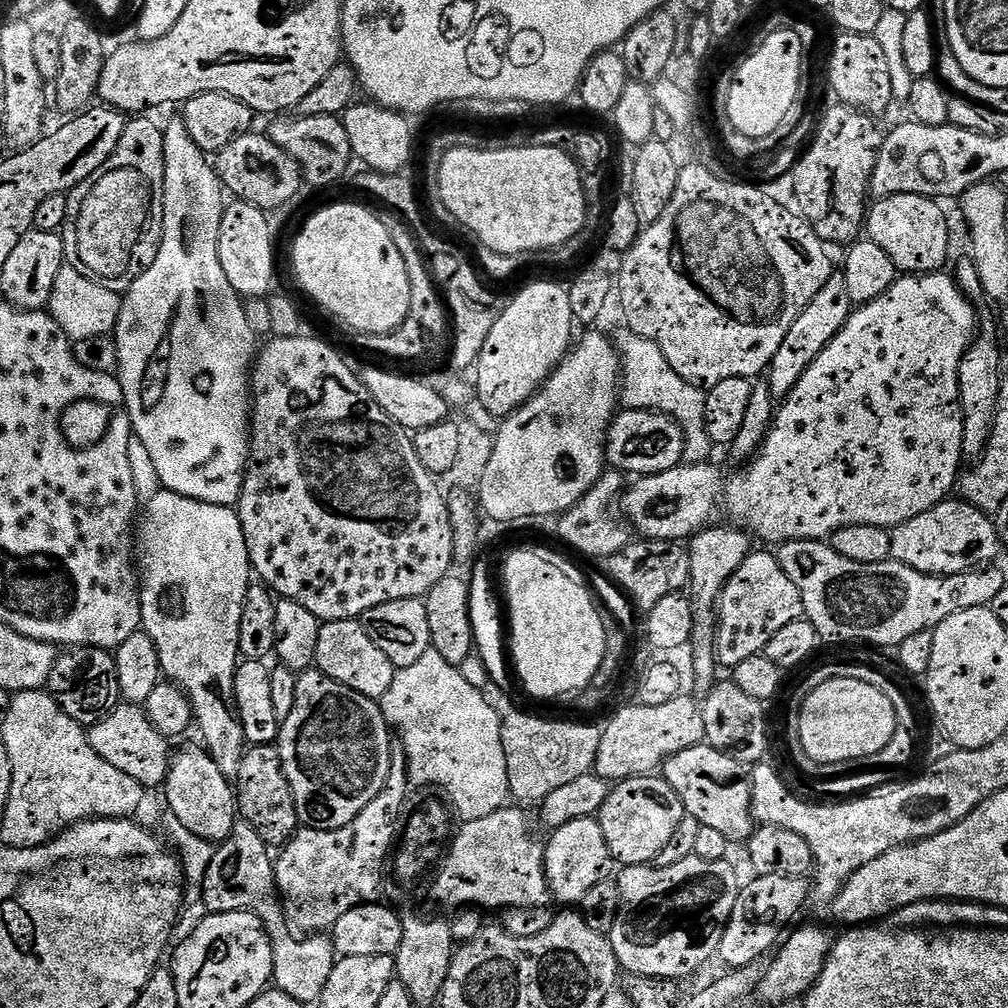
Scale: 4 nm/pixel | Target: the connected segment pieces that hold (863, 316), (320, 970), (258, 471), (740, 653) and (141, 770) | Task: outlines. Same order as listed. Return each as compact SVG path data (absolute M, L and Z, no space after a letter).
M947 271L926 272L923 274L901 275L881 296L874 298L869 304L859 305L849 316L848 321L838 330L838 334L826 347L818 354L812 365L806 370L798 382L790 390L788 396L779 401L775 409L772 426L769 428L756 455L751 457L743 465L741 472L732 472L729 476L724 476L720 468L715 468L712 462L702 464L685 463L678 468L671 468L662 474L653 476L642 476L635 481L636 485L632 489L629 487L623 493L624 512L627 523L633 529L636 528L639 534L646 540L666 540L677 542L676 540L687 541L696 535L697 532L704 531L720 516L729 516L733 525L747 530L753 537L765 540L768 544L779 546L791 540L818 540L827 541L832 533L846 526L878 526L879 528L894 529L902 522L930 510L936 504L941 504L949 499L948 492L957 487L958 477L961 475L962 467L960 462L965 459L963 454L963 410L960 409L959 400L959 364L956 356L961 359L963 354L960 348L968 351L964 340L972 344L973 339L968 335L968 331L977 331L978 324L976 316L972 313L973 301L962 294L962 290L956 284L951 275L947 276Z
M238 822L231 834L215 848L217 848L216 852L211 856L209 862L207 859L202 872L201 903L205 904L209 913L255 911L260 921L263 922L264 929L268 932L268 938L271 942L272 980L275 987L281 992L287 992L289 996L302 997L305 1005L315 1005L320 999L326 982L330 982L330 974L334 970L338 959L336 947L332 945L331 939L327 935L308 936L305 940L295 940L294 937L290 936L287 915L283 911L283 905L280 903L276 891L273 859L271 855L268 856L269 849L264 840L249 824Z
M299 334L269 339L269 344L259 349L250 372L250 447L248 466L244 470L244 485L240 491L238 511L242 534L246 538L248 560L253 573L261 576L263 583L277 597L306 606L321 622L330 620L359 620L366 610L386 602L418 600L427 597L428 591L453 571L452 556L457 553L456 539L452 534L452 519L448 513L448 500L440 493L437 477L418 462L412 445L412 436L374 402L374 398L360 381L359 375L324 340Z
M752 550L742 566L738 566L738 570L734 570L734 574L724 583L715 613L716 663L721 669L731 670L738 666L738 662L761 655L766 642L770 642L782 626L790 626L790 622L804 616L804 607L798 586L786 578L786 570L782 570L779 559L773 553L771 556L768 552Z
M127 702L117 703L91 725L86 733L94 754L110 762L110 766L122 770L123 774L130 774L130 778L143 784L145 789L159 789L163 785L170 763L169 741L152 725L143 707Z

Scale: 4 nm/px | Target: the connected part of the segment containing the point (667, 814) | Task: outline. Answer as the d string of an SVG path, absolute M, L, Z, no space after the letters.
M649 774L619 781L600 807L598 819L606 846L617 865L651 865L655 861L652 859L675 838L686 813L678 794L674 794L663 775Z

